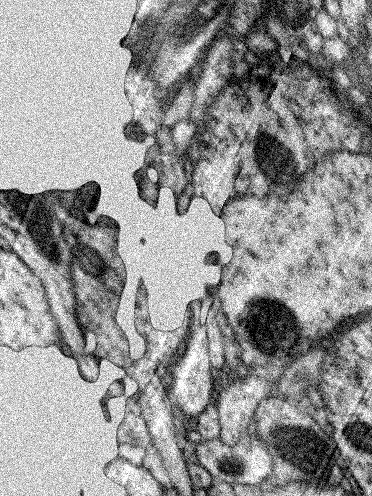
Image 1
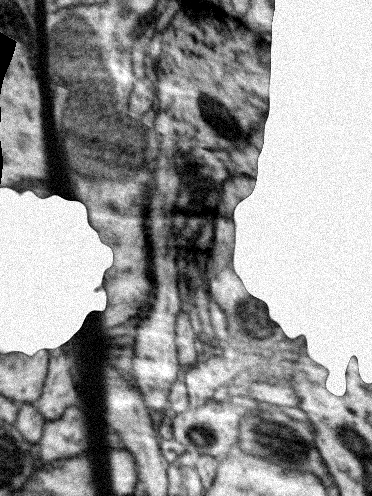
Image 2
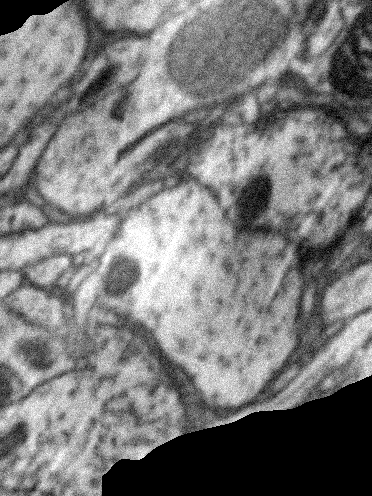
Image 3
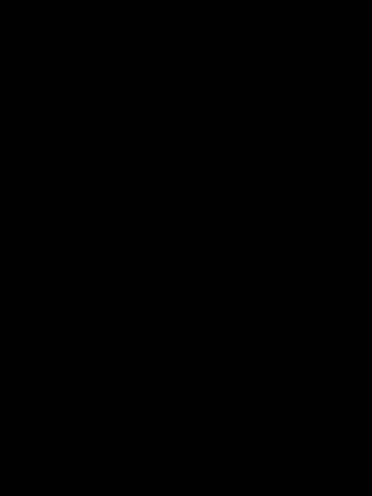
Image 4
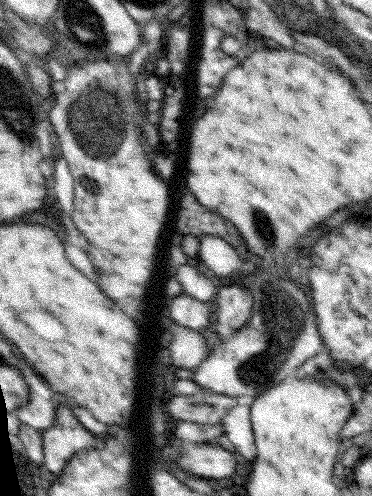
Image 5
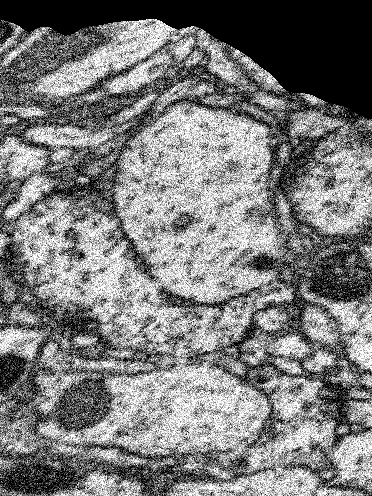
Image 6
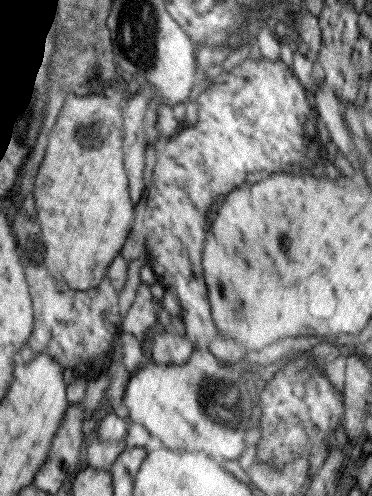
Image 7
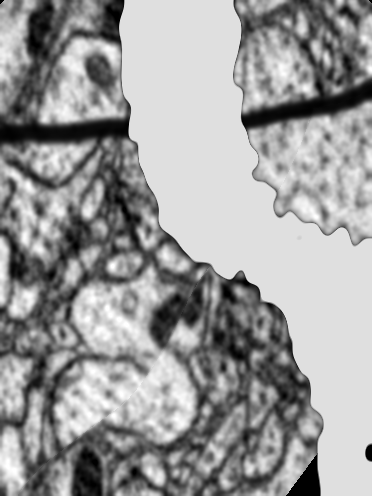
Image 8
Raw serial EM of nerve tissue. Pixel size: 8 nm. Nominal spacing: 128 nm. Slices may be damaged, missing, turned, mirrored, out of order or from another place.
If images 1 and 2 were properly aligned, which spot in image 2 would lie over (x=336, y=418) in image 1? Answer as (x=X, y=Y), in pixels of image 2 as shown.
(x=324, y=423)

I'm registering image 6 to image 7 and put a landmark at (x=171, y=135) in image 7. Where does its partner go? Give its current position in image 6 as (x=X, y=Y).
(x=95, y=344)

